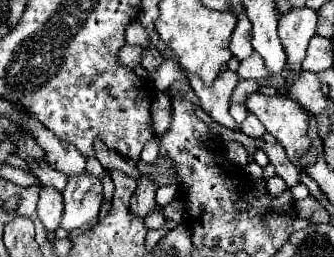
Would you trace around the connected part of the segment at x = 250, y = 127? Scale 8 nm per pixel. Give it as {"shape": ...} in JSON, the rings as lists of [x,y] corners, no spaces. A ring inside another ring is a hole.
{"shape":[[[248,113],[248,117],[246,117],[246,121],[240,125],[240,131],[242,133],[246,133],[248,137],[262,137],[264,133],[266,133],[266,129],[264,129],[264,125],[258,121],[258,117],[254,117],[252,113]]]}

